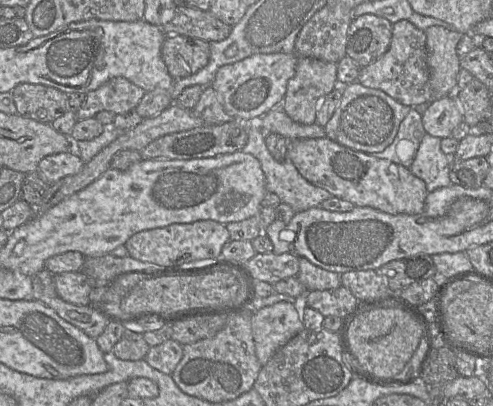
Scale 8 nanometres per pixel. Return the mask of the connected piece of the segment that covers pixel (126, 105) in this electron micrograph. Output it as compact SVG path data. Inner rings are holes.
M116 77L86 94L83 105L75 110L78 120L95 117L100 111L122 114L134 110L146 92L126 78Z

